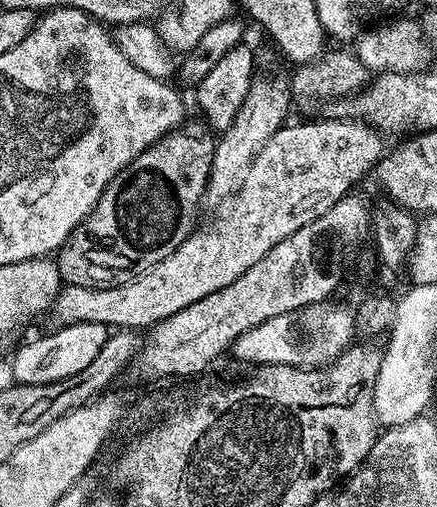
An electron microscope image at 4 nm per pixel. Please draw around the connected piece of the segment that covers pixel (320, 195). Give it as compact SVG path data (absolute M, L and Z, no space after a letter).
M328 117L323 121L307 121L304 125L284 124L283 128L271 136L261 147L261 151L253 159L249 173L245 175L245 183L235 192L234 197L226 202L223 214L212 225L196 228L188 232L187 238L161 263L157 263L144 273L132 276L120 285L96 287L95 285L64 284L56 295L49 310L55 316L56 326L79 323L97 323L116 330L146 331L159 321L169 319L169 315L177 315L189 303L197 303L197 299L205 299L205 295L213 295L213 291L221 291L221 287L229 287L233 279L245 275L257 259L269 251L269 247L277 247L281 239L289 239L293 231L305 227L305 223L313 223L321 215L333 207L342 197L348 196L351 189L363 176L370 174L384 157L385 147L380 130L370 126L362 119L353 117Z

